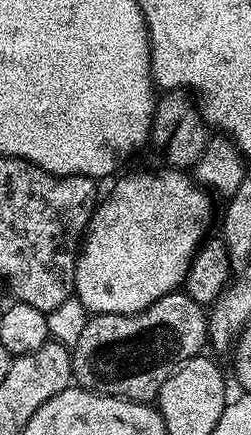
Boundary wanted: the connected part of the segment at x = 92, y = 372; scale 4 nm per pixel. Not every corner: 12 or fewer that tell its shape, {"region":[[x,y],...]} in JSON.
{"region":[[174,291],[90,316],[80,388],[153,403],[206,345],[206,310]]}

